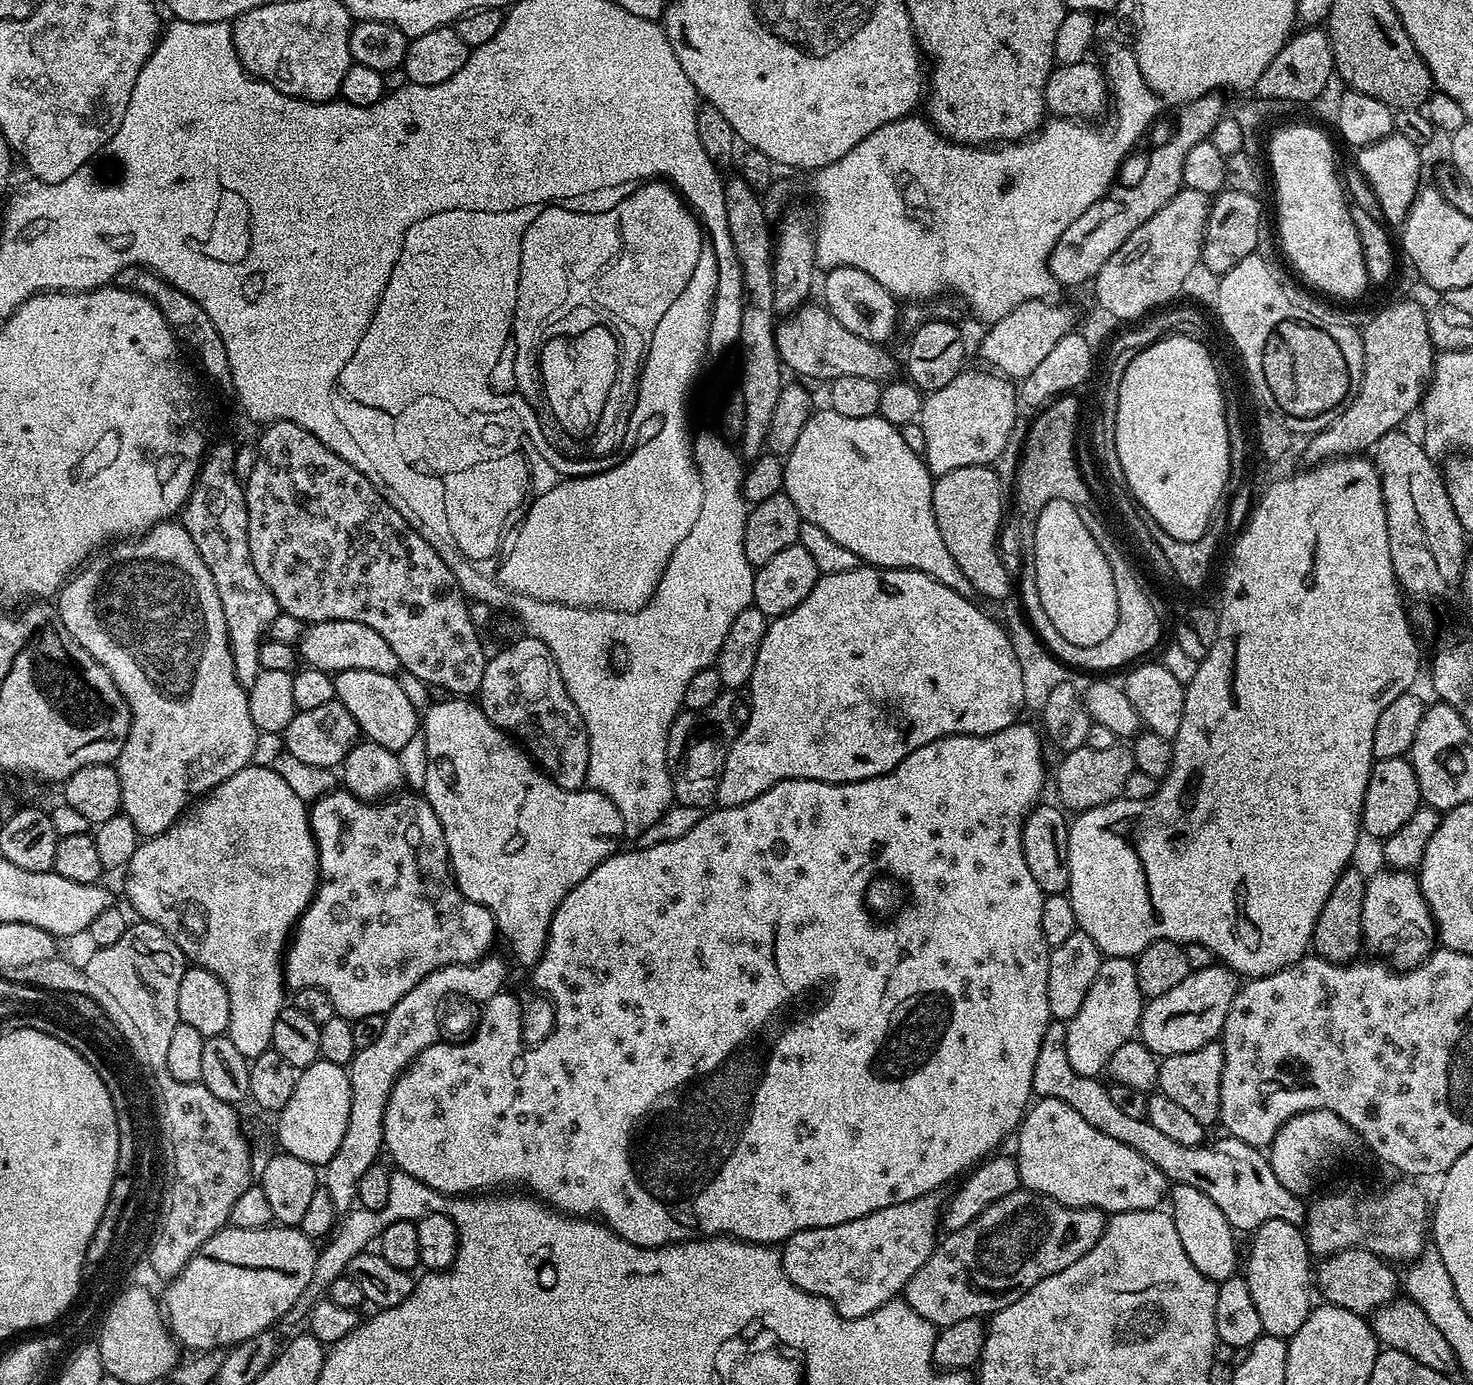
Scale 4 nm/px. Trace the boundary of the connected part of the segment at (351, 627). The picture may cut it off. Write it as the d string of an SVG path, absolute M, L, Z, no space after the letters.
M327 620L307 625L300 636L298 656L307 667L329 674L342 670L374 670L377 674L396 676L401 671L398 654L394 654L382 634L370 630L370 626L362 626L362 622L349 620Z

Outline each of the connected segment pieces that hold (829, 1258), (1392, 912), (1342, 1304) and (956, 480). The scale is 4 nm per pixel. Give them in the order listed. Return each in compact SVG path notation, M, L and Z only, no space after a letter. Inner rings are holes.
M936 1194L919 1196L910 1202L898 1202L894 1206L874 1210L874 1214L866 1214L838 1226L798 1230L798 1234L782 1244L780 1261L786 1270L786 1278L790 1278L798 1290L826 1298L844 1318L862 1318L878 1310L903 1293L910 1278L918 1274L918 1266L922 1266L936 1249L936 1227L939 1229L942 1224L942 1200L938 1197Z
M1383 871L1377 876L1367 877L1361 918L1363 947L1367 951L1377 952L1372 954L1383 958L1397 970L1417 968L1438 944L1432 911L1424 901L1419 879L1411 871Z
M1347 1248L1341 1252L1336 1252L1332 1256L1323 1257L1314 1268L1314 1284L1324 1295L1323 1299L1329 1304L1338 1306L1342 1310L1350 1310L1354 1314L1367 1317L1369 1314L1377 1312L1383 1304L1389 1304L1392 1300L1397 1299L1396 1284L1398 1288L1398 1276L1391 1263L1382 1256L1377 1256L1375 1252L1365 1248Z
M982 464L950 470L935 477L932 486L934 518L938 522L942 542L946 542L950 558L958 562L958 570L970 578L970 586L974 586L976 596L985 596L988 600L1004 600L1008 591L1014 588L1009 565L1008 568L1004 565L1005 557L998 547L1002 517L1005 515L1003 499L995 467Z

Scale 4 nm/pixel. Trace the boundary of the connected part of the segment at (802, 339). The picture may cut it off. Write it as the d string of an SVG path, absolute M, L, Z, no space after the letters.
M805 303L804 307L785 316L775 325L777 354L780 363L790 373L809 376L812 380L831 382L840 376L857 376L883 381L892 378L896 372L896 360L885 347L874 342L866 342L866 338L858 338L858 334L850 334L838 318L829 314L827 308L819 303Z

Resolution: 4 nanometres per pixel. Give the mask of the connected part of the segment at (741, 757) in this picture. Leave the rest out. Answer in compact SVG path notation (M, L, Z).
M861 566L849 572L843 572L842 574L821 575L820 579L816 581L814 590L810 590L810 594L806 594L804 601L798 606L794 606L794 610L790 610L784 616L775 617L775 619L769 623L766 634L762 638L762 646L758 646L758 662L754 662L754 674L752 675L750 685L752 705L748 708L748 721L745 722L744 729L742 729L741 732L739 729L739 731L735 733L732 744L728 747L726 766L722 770L722 778L718 782L715 803L722 808L742 806L746 802L750 802L754 798L766 794L766 790L770 790L775 784L783 780L817 780L818 782L826 782L827 784L849 784L850 782L858 782L859 780L869 780L875 776L893 772L898 766L898 762L902 762L902 758L914 754L914 750L918 750L938 738L946 738L947 736L989 736L990 734L998 734L998 730L1006 730L1006 726L1017 723L1019 716L1016 715L1019 714L1020 710L1022 711L1025 705L1022 692L1022 670L1019 669L1018 658L1016 658L1014 654L1014 647L1011 646L1011 640L1007 632L1005 632L1004 624L1000 622L995 624L978 605L972 603L976 602L973 602L967 596L950 590L950 586L942 586L942 582L938 582L926 574L915 572L909 568Z

